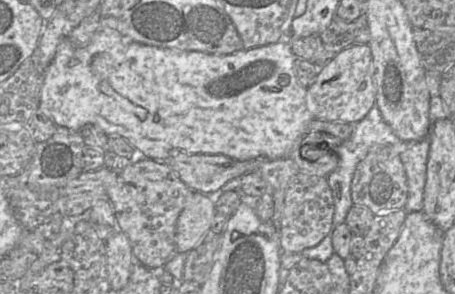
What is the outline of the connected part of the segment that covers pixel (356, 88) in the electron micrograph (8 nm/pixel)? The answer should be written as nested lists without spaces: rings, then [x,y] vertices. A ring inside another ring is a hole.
[[[353,43],[323,66],[306,92],[306,104],[314,118],[344,123],[362,120],[376,104],[376,72],[368,44]]]

